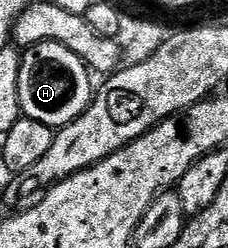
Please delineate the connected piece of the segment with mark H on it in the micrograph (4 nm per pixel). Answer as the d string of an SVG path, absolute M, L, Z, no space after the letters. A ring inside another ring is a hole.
M41 42L25 47L21 56L18 99L25 117L61 128L72 124L72 120L87 110L96 93L96 86L90 83L91 71L82 58L76 56L76 52L68 52L64 44Z

